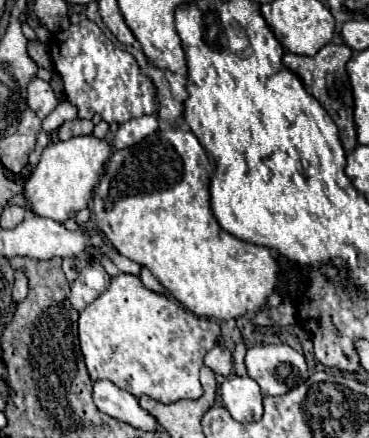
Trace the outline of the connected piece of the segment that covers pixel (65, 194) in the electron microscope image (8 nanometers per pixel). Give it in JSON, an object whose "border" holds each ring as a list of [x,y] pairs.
{"border":[[[71,137],[69,141],[51,143],[41,153],[39,163],[33,167],[31,177],[23,185],[25,205],[39,217],[49,217],[57,223],[65,223],[87,207],[95,185],[99,183],[99,173],[109,157],[111,149],[105,141],[89,137]]]}

